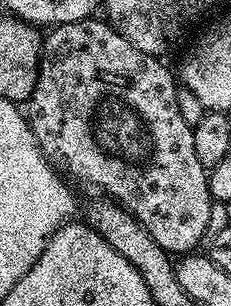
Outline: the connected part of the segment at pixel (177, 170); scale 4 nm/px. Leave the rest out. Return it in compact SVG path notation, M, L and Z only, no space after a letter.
M90 16L62 26L52 27L44 35L41 48L41 64L39 66L39 76L35 84L35 92L29 97L27 103L27 117L29 126L33 130L33 135L37 137L37 142L41 145L41 150L50 159L62 158L65 166L77 178L82 178L85 182L90 182L93 186L98 186L101 190L106 190L108 197L121 206L129 214L135 216L147 228L147 232L170 255L184 256L196 251L197 246L207 235L207 224L211 220L211 208L214 204L213 193L209 190L209 174L199 164L199 156L195 156L195 140L193 139L193 127L183 120L183 115L179 113L179 104L176 103L178 83L175 81L175 74L164 66L160 57L139 52L131 40L127 40L119 31L110 26L108 21L97 19L97 16Z

